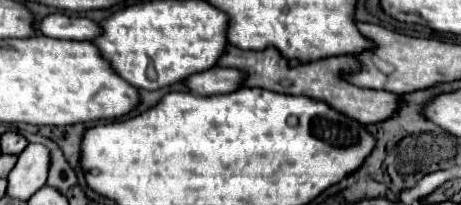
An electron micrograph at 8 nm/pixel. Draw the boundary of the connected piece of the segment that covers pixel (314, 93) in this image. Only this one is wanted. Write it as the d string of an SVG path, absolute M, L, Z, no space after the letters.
M227 46L225 54L221 54L221 58L217 60L217 66L241 70L245 74L243 86L257 86L257 88L265 88L271 92L281 92L281 94L291 94L291 96L309 96L313 100L323 100L327 102L327 106L337 108L339 112L347 114L347 118L357 120L361 124L373 124L373 122L381 122L389 118L393 110L397 108L397 100L399 100L399 96L393 92L357 88L345 82L343 78L339 78L341 72L357 70L357 64L355 60L351 60L351 56L331 56L331 58L315 60L309 64L291 66L289 60L283 58L283 54L279 54L275 48L267 48L263 52L253 52L253 50L247 52L235 46Z

